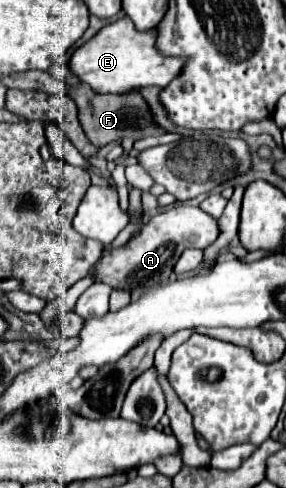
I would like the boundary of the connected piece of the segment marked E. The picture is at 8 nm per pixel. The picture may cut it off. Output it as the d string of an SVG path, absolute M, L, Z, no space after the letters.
M119 18L73 52L69 70L97 94L127 94L145 86L165 88L179 74L183 62L179 58L163 58L155 48L155 38L157 30L139 32L127 18Z

